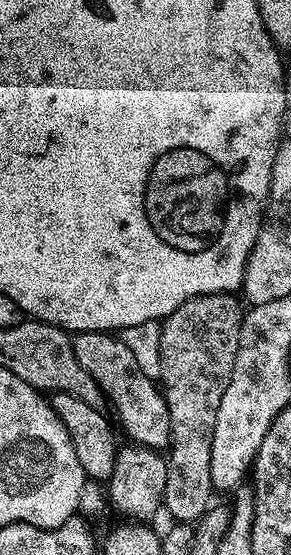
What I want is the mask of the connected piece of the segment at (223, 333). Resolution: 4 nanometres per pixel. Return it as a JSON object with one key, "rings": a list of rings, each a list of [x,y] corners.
{"rings":[[[227,292],[195,296],[160,324],[160,379],[170,414],[172,439],[166,452],[168,473],[162,508],[176,522],[195,522],[214,500],[210,482],[210,446],[222,394],[230,386],[240,341],[241,301]]]}

